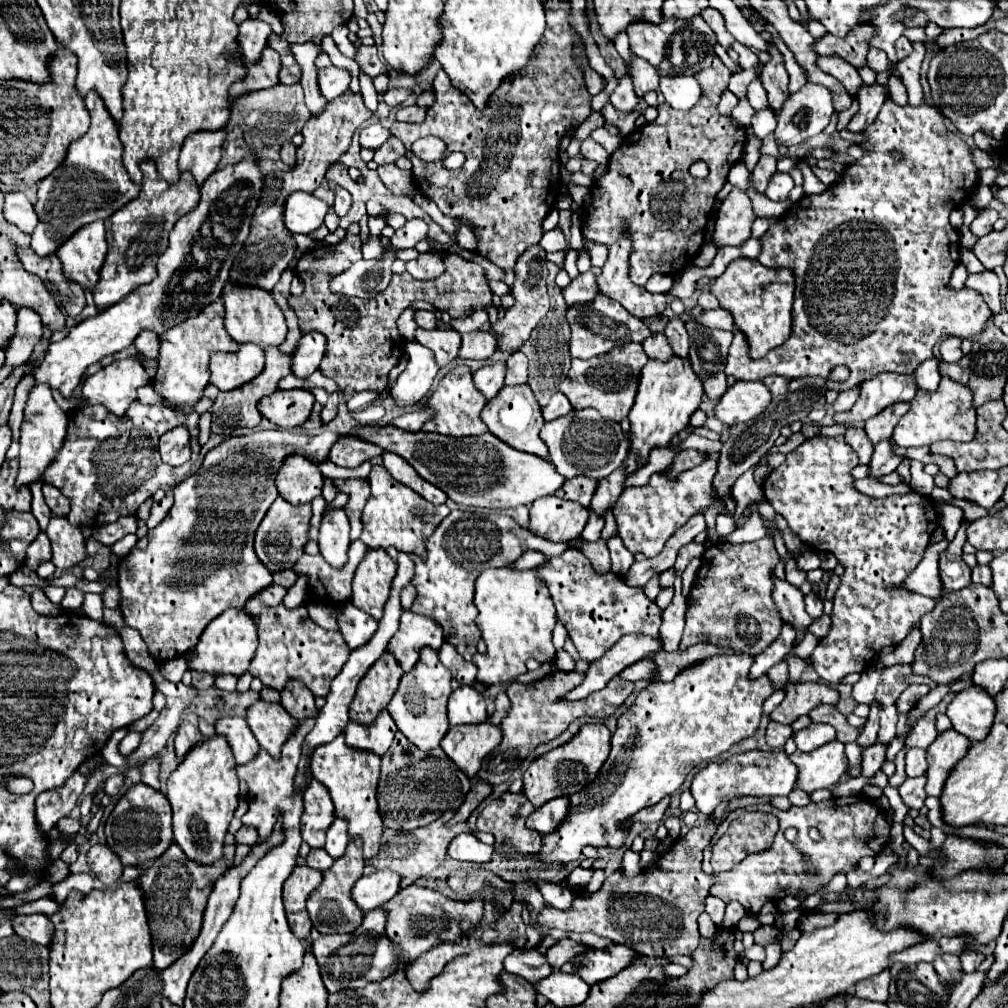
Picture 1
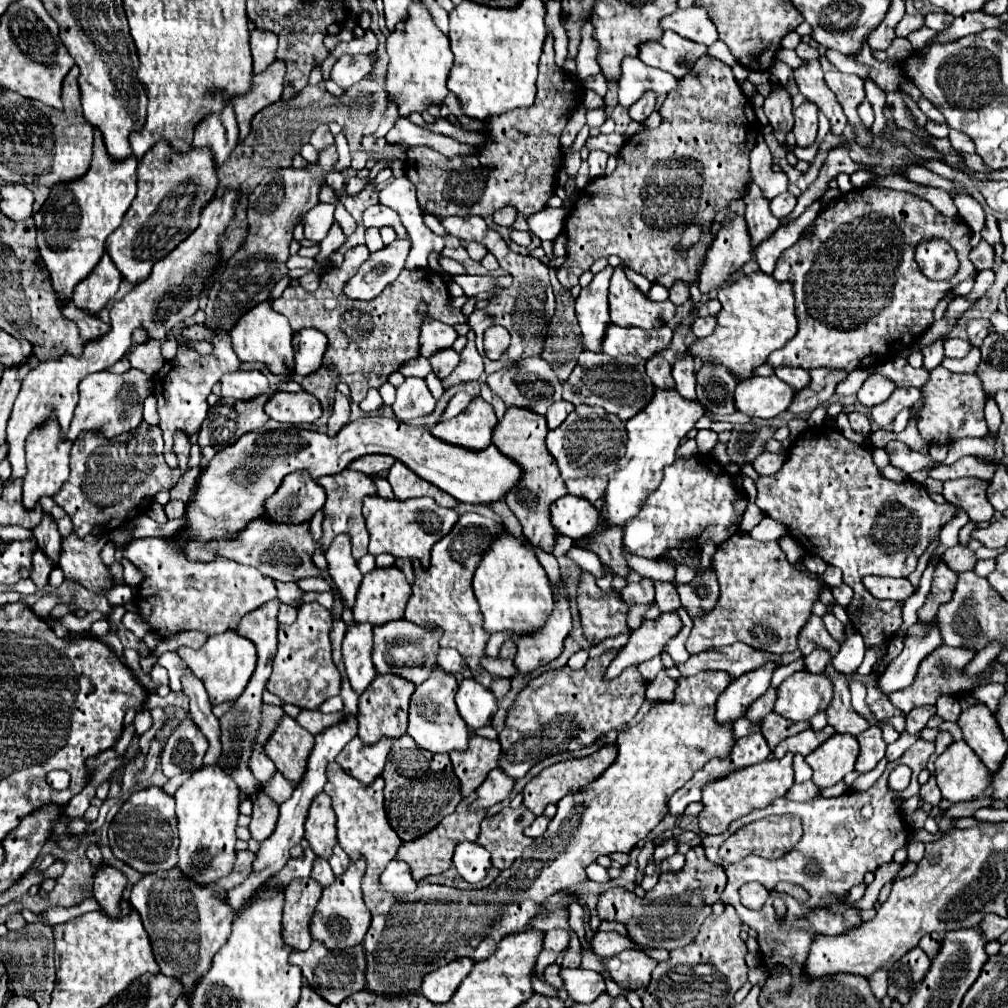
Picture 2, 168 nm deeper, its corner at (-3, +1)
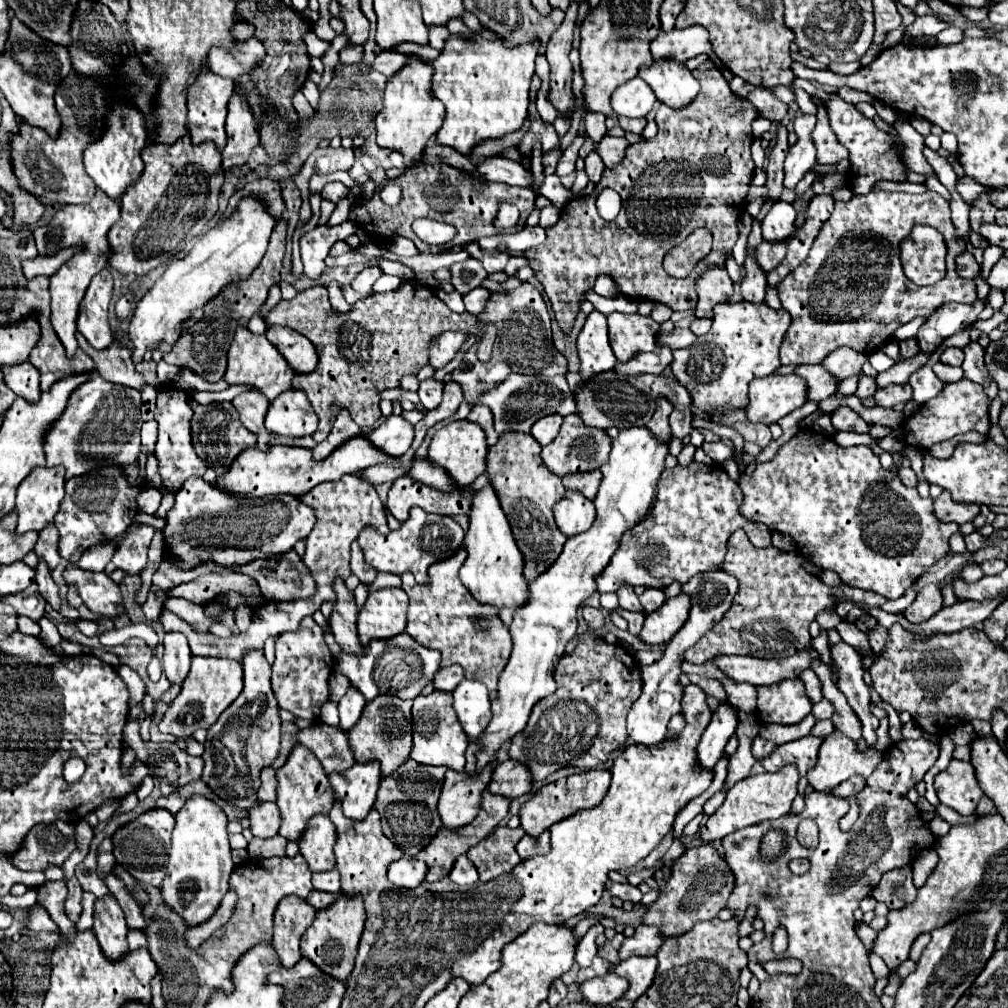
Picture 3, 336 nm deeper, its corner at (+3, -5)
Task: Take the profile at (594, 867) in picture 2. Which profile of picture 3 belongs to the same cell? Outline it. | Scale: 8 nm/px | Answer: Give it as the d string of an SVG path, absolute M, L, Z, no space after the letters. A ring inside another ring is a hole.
M608 880L605 883L605 889L615 895L615 897L621 897L623 901L633 901L633 903L639 903L643 897L641 889L635 887L635 885L629 885L629 883L615 883L615 881Z

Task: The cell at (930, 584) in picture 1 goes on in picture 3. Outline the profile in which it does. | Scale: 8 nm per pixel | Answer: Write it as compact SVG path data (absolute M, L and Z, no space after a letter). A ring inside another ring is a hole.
M735 531L727 543L727 555L719 567L727 575L733 575L739 581L739 591L733 599L731 609L725 617L709 631L707 637L701 637L699 643L685 651L685 661L701 665L715 655L751 655L751 657L789 657L797 651L803 651L809 643L809 623L819 611L829 605L835 605L839 599L861 601L869 611L871 607L881 607L887 599L873 591L863 591L851 585L827 587L817 575L807 573L801 567L799 553L779 551L775 547L759 549L755 547L745 531Z

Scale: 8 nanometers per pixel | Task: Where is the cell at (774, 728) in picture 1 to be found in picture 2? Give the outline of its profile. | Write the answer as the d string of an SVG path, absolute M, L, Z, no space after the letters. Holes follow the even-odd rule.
M769 713L765 719L763 719L763 725L761 725L761 733L763 737L767 739L769 747L775 749L775 745L795 733L801 733L805 729L809 729L811 723L809 721L787 721L783 717L779 717L777 713Z

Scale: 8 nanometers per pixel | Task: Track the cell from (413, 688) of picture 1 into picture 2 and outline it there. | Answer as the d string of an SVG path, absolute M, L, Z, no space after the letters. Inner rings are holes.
M435 669L431 677L415 689L411 697L407 733L413 737L413 741L421 749L431 751L431 753L451 753L451 751L467 749L469 729L465 721L459 717L459 711L455 705L455 693L457 693L455 677L441 669Z

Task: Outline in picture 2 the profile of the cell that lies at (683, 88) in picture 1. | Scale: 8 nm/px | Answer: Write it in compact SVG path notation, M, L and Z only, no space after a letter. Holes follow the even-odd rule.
M637 57L623 61L623 73L619 79L619 103L623 107L633 105L645 91L668 94L677 87L677 79L661 69L643 65Z

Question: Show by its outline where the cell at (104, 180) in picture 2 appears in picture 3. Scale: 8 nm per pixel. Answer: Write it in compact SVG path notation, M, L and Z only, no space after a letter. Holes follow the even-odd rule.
M101 189L95 191L95 197L87 205L61 205L61 209L53 215L51 223L47 227L37 227L33 229L35 245L39 255L53 255L59 249L67 247L79 247L79 253L73 255L65 265L59 267L59 271L51 277L49 291L51 291L51 323L61 339L65 351L69 357L73 357L77 349L77 339L75 339L75 321L77 321L77 311L79 303L91 283L91 277L97 275L107 263L105 259L109 257L109 247L105 247L105 235L109 229L121 219L121 205L119 199L111 199L105 195Z

